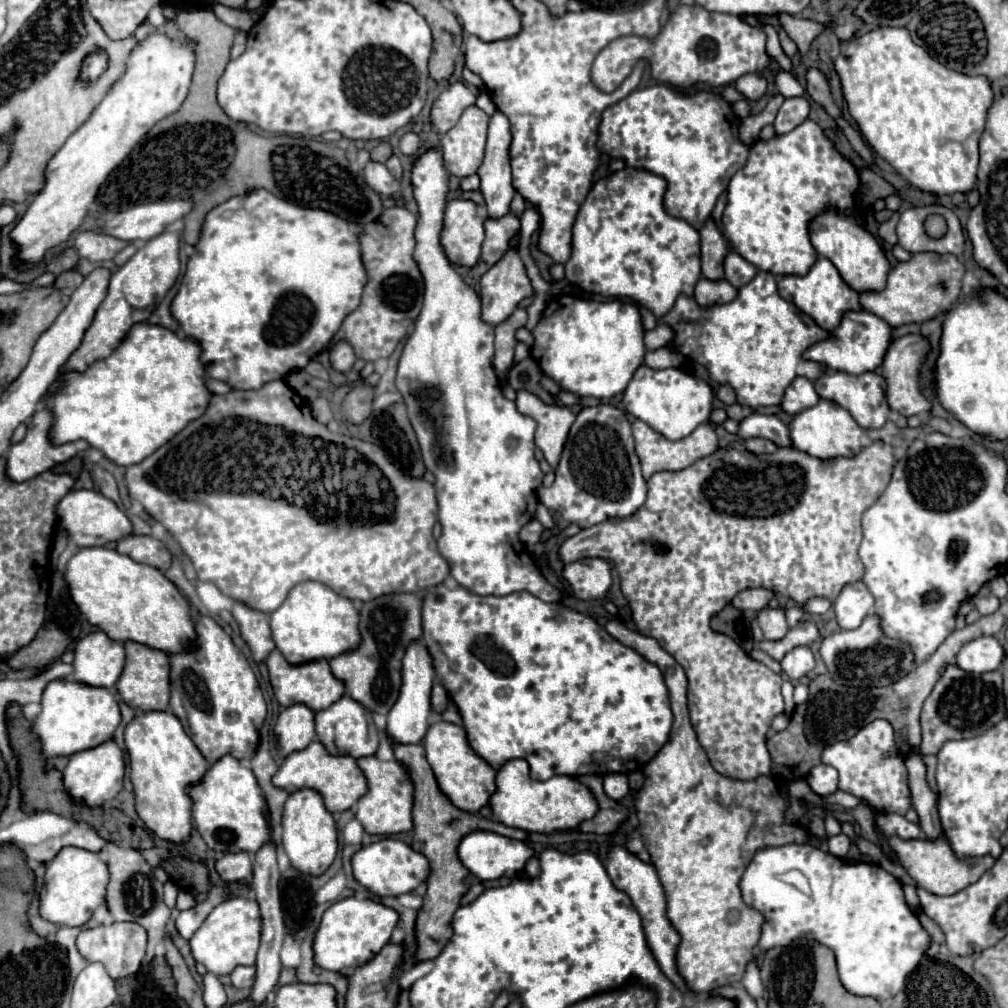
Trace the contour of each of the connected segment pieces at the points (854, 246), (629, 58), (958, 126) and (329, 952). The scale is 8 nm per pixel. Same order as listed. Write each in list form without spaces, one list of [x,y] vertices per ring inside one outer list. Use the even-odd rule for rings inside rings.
[[[826,210],[810,224],[810,240],[816,252],[828,258],[842,280],[856,292],[880,292],[886,286],[886,276],[890,272],[890,262],[878,246],[876,238],[866,232],[854,216],[840,216],[836,210]]]
[[[678,6],[654,40],[624,36],[610,42],[594,60],[592,80],[600,90],[612,92],[618,88],[618,84],[622,84],[638,60],[646,60],[652,66],[652,76],[656,80],[680,88],[688,88],[696,82],[704,82],[712,88],[726,86],[744,74],[758,72],[762,68],[774,68],[778,72],[776,86],[784,98],[806,96],[806,90],[800,86],[794,74],[780,70],[778,64],[768,58],[766,34],[760,28],[742,22],[740,16],[708,12],[702,6]]]
[[[876,28],[876,30],[870,30],[858,38],[854,38],[848,48],[844,52],[840,52],[840,56],[836,58],[834,62],[834,70],[838,74],[838,80],[840,80],[840,86],[842,86],[842,94],[844,94],[844,100],[848,104],[848,112],[850,116],[856,120],[858,128],[862,130],[864,138],[870,142],[870,146],[874,148],[874,152],[884,158],[888,164],[892,164],[898,174],[912,186],[918,186],[920,190],[928,190],[928,192],[934,192],[938,196],[942,194],[956,194],[956,192],[970,192],[976,184],[976,168],[978,168],[978,140],[986,128],[986,118],[988,118],[988,110],[994,102],[994,94],[992,94],[992,86],[990,82],[984,78],[984,76],[966,76],[966,74],[960,74],[960,72],[954,72],[946,66],[942,66],[940,62],[936,62],[924,48],[920,48],[918,44],[912,42],[910,34],[906,28]]]
[[[354,896],[332,904],[316,932],[314,960],[320,968],[334,972],[352,972],[354,968],[370,962],[392,938],[392,930],[398,924],[398,912],[374,900],[358,900]]]

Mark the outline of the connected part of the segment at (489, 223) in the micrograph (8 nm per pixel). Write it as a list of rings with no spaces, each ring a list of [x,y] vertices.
[[[506,214],[500,218],[486,218],[484,228],[486,238],[482,244],[482,260],[492,266],[508,250],[510,238],[520,232],[520,220],[514,214]]]

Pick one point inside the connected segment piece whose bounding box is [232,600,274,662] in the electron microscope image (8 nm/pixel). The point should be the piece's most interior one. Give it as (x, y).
(253, 624)

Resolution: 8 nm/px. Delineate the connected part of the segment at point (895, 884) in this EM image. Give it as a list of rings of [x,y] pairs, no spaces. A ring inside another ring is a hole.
[[[786,844],[786,846],[778,846],[778,848],[764,848],[764,850],[760,850],[760,852],[754,856],[754,860],[752,860],[750,866],[748,866],[748,870],[744,872],[742,882],[740,882],[740,890],[742,890],[744,902],[764,914],[762,938],[760,938],[760,942],[758,942],[760,950],[770,950],[770,948],[774,948],[774,946],[786,946],[786,944],[790,944],[790,940],[794,940],[794,938],[798,938],[798,936],[810,936],[812,940],[818,940],[818,942],[822,942],[822,944],[826,944],[828,948],[834,950],[834,954],[836,954],[836,964],[838,964],[838,974],[840,974],[840,980],[842,980],[844,988],[846,988],[848,992],[852,992],[852,994],[858,994],[858,996],[872,996],[872,998],[878,998],[878,1000],[886,1000],[886,998],[896,996],[896,994],[904,988],[908,974],[918,966],[920,958],[924,956],[924,952],[926,952],[928,946],[930,946],[930,936],[928,936],[928,932],[924,930],[924,926],[920,924],[920,920],[916,918],[916,914],[908,908],[908,904],[906,904],[906,900],[904,900],[902,884],[900,884],[890,872],[886,872],[884,868],[880,868],[878,864],[872,864],[872,862],[854,862],[854,864],[850,864],[850,862],[844,862],[844,860],[840,860],[840,858],[828,854],[828,852],[822,852],[822,850],[818,850],[818,848],[810,846],[810,844]],[[790,870],[800,870],[800,872],[806,876],[808,886],[810,886],[810,894],[800,892],[798,888],[794,888],[792,884],[786,884],[786,882],[780,878],[782,874],[786,874],[786,872],[790,872]]]

